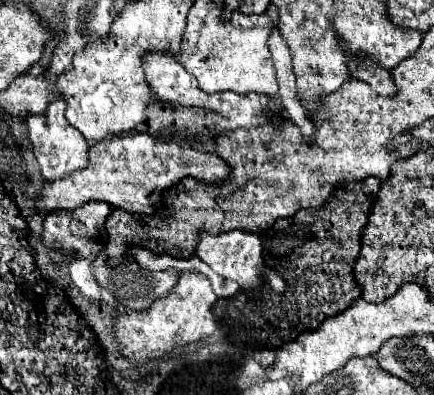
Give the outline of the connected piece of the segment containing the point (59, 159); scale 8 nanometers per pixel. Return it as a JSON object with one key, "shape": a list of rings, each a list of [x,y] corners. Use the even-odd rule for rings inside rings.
{"shape":[[[54,99],[54,103],[50,103],[50,107],[46,111],[44,125],[42,125],[42,116],[35,118],[29,115],[26,119],[25,124],[30,143],[32,143],[32,151],[40,165],[42,177],[46,181],[62,179],[62,177],[70,175],[72,171],[84,169],[88,165],[88,143],[86,143],[86,139],[82,139],[82,135],[78,131],[74,131],[74,127],[68,125],[64,111],[66,111],[66,103],[62,103],[60,99],[58,101]]]}

